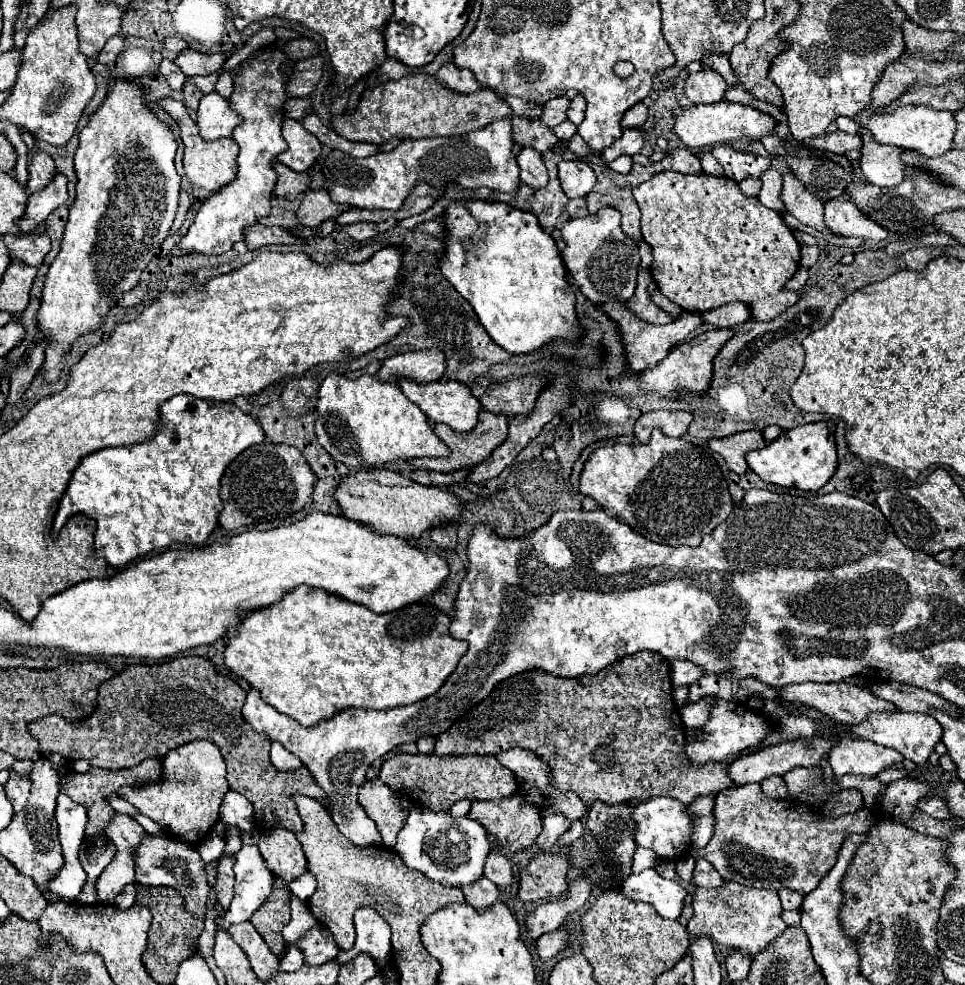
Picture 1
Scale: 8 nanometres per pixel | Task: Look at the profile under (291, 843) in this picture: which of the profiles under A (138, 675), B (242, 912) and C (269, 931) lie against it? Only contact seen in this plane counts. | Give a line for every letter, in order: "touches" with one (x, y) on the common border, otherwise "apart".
A: touches (277, 827)
B: touches (264, 861)
C: touches (282, 879)

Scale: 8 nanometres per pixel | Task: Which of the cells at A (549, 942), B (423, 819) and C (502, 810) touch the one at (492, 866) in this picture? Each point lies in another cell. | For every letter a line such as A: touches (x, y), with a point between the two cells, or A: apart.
A: apart
B: touches (486, 860)
C: touches (499, 848)

